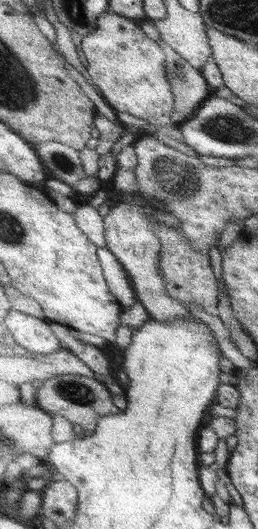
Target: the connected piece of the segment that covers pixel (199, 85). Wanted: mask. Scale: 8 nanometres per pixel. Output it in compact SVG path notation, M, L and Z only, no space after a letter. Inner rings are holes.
M159 41L168 55L168 79L176 93L175 113L184 113L188 120L194 119L196 113L214 95L210 82L203 70L194 67L168 41Z

